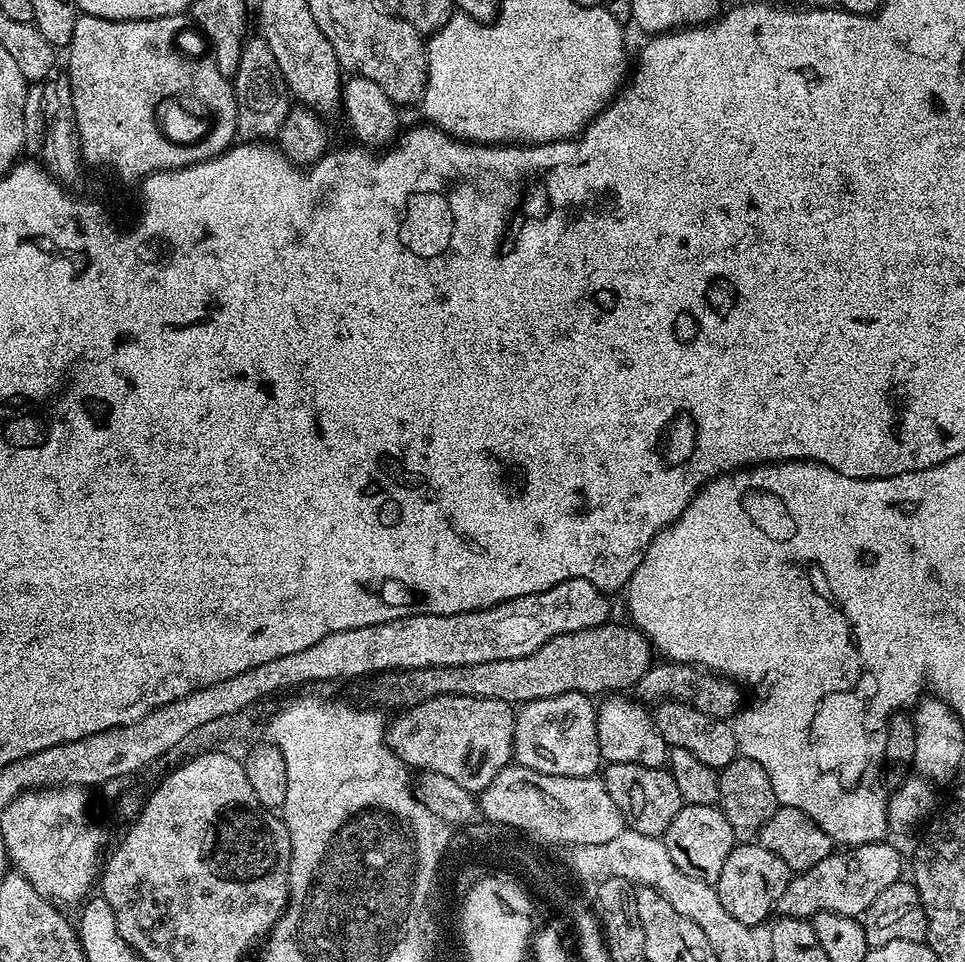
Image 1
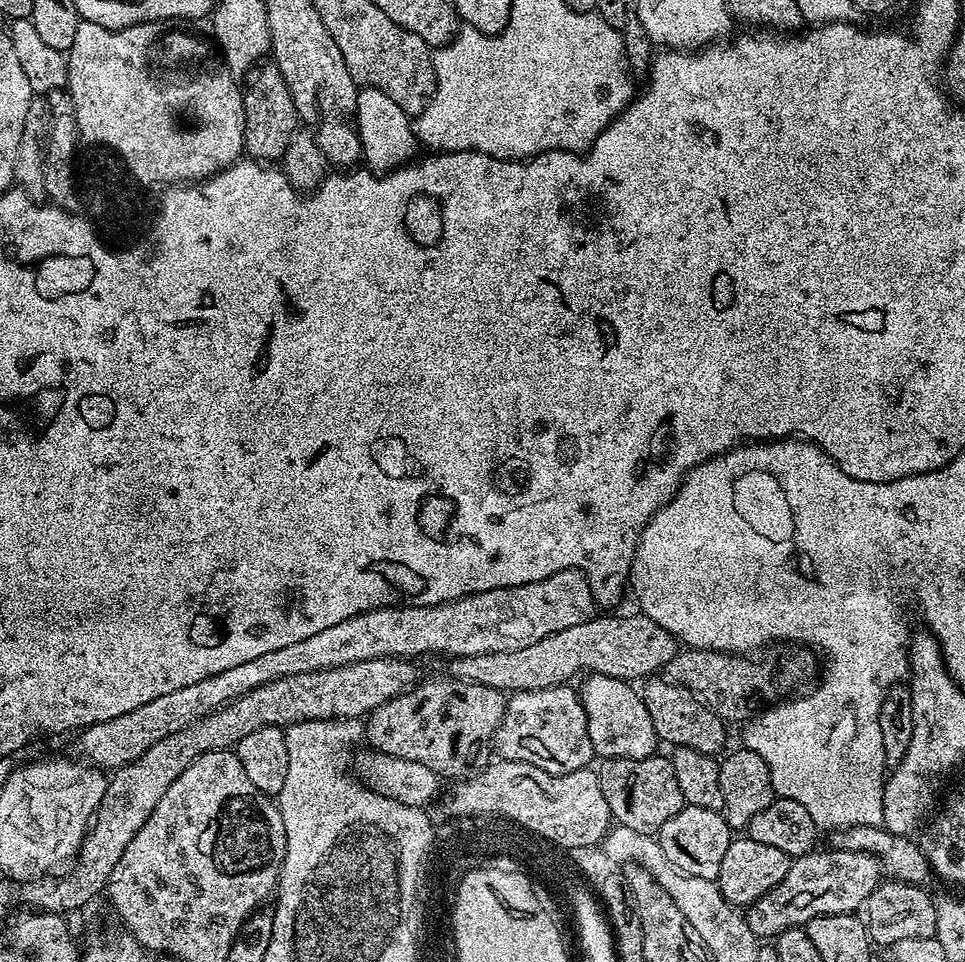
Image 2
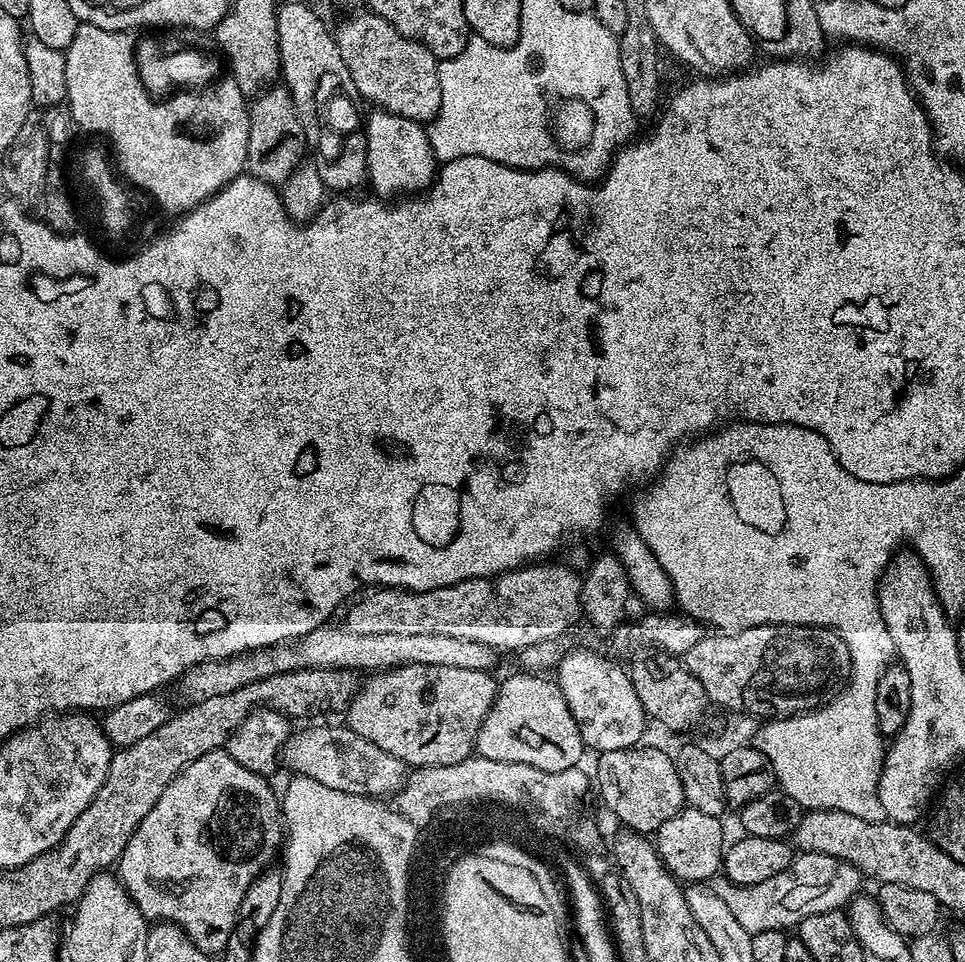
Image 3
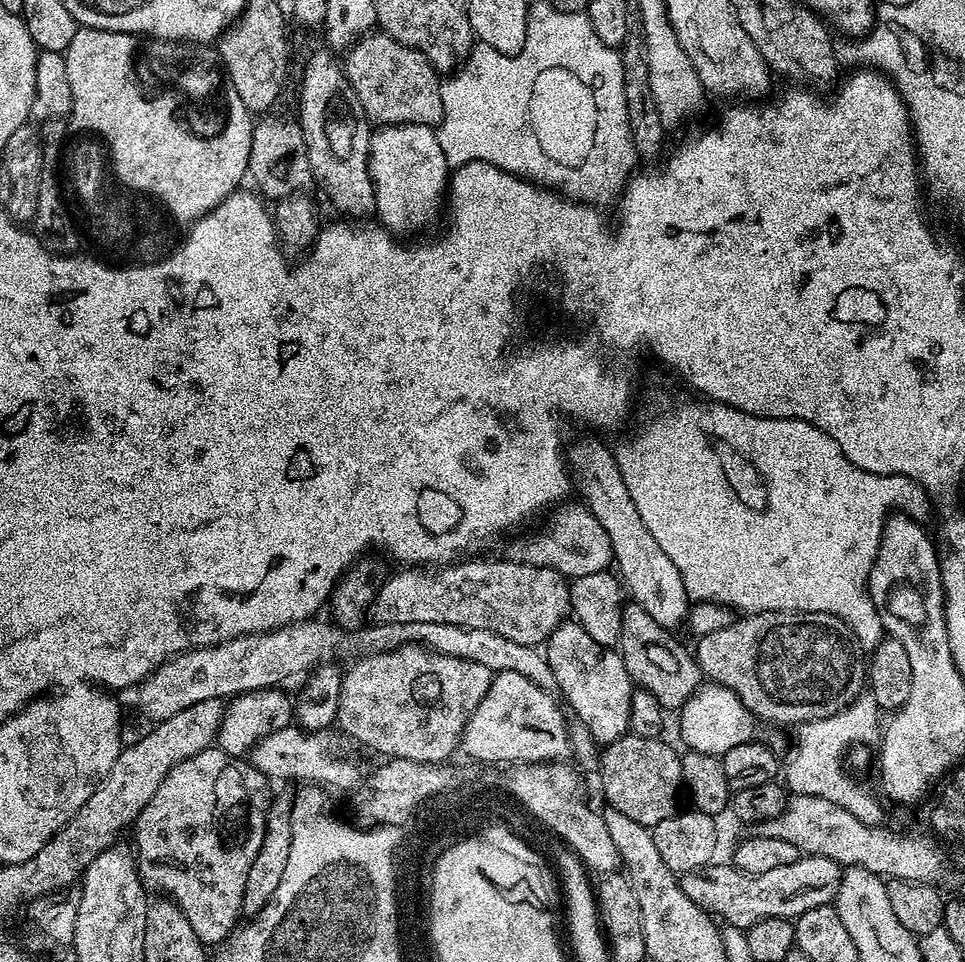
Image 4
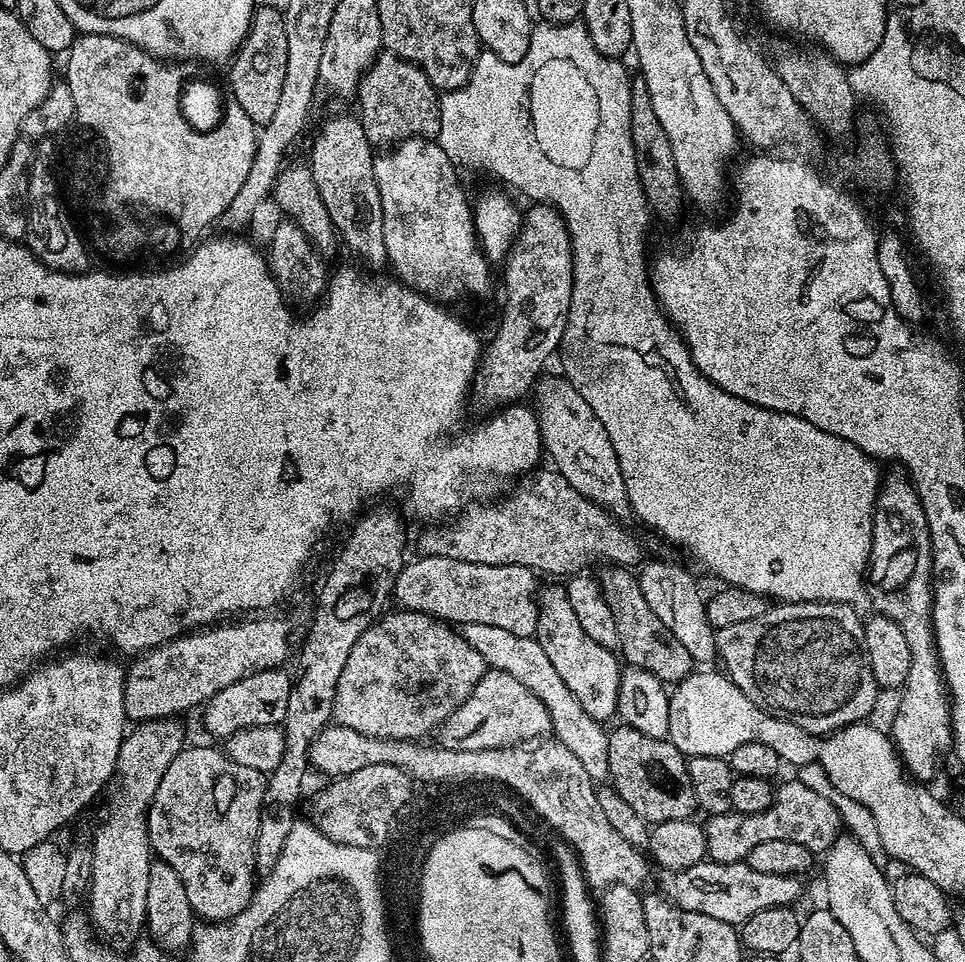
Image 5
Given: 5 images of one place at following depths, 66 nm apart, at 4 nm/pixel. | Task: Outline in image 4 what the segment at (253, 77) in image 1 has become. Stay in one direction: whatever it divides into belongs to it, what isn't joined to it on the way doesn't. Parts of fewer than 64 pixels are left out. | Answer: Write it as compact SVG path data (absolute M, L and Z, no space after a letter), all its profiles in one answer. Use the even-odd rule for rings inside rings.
M276 114L267 115L255 123L250 142L250 162L248 163L248 176L256 183L255 191L268 202L292 196L295 192L304 192L314 184L304 130L297 121L290 122L272 115Z

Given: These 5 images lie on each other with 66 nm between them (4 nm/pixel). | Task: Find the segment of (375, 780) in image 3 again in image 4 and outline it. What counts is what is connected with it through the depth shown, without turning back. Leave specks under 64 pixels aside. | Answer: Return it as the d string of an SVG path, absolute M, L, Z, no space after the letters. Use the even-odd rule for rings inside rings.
M289 726L262 738L250 753L250 763L272 782L304 780L300 782L325 789L337 788L334 789L337 793L348 794L366 779L366 772L360 769L359 762L348 756L348 747L349 741L339 731L310 732L299 726Z

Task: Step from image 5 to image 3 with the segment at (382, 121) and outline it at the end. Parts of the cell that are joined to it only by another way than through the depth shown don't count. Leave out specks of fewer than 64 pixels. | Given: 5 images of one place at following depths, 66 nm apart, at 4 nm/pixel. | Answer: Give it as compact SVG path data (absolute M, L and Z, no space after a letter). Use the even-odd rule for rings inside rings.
M356 10L334 28L336 45L342 54L342 62L346 62L346 70L350 70L350 78L354 78L357 97L369 100L370 105L401 115L402 118L430 122L438 114L442 106L442 86L440 85L440 65L430 50L394 30L386 18L371 10Z

